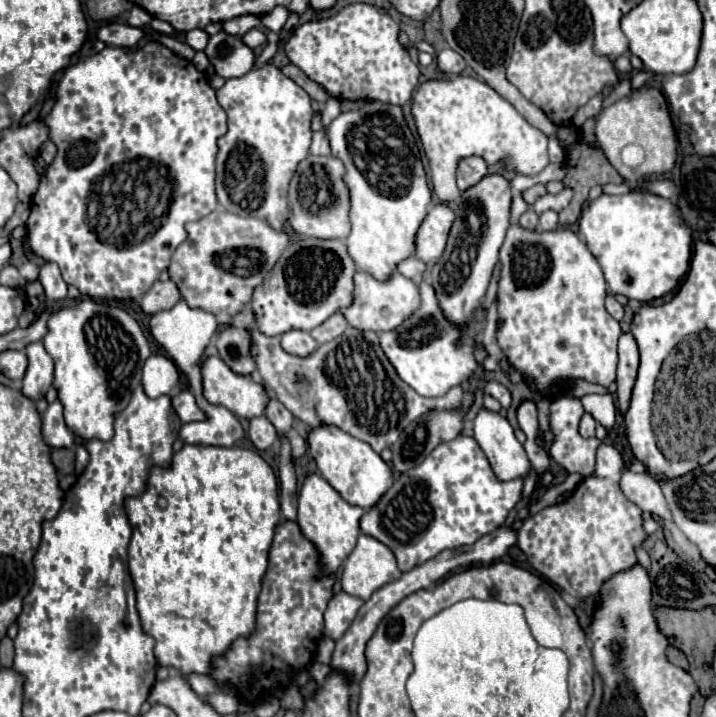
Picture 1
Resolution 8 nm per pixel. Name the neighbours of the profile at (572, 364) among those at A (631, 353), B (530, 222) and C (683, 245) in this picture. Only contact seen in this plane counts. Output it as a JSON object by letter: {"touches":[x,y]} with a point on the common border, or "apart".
{"A":{"touches":[617,356]},"B":{"touches":[526,227]},"C":{"touches":[594,258]}}

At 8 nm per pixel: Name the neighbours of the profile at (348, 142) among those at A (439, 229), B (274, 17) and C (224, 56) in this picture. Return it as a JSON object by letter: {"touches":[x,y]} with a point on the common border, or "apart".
{"A":{"touches":[419,226]},"B":"apart","C":"apart"}

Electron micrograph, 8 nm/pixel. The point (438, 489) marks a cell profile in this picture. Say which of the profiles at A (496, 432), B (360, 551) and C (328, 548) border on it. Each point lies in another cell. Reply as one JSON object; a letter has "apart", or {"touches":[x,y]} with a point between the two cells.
{"A":{"touches":[490,463]},"B":{"touches":[386,546]},"C":{"touches":[360,521]}}

